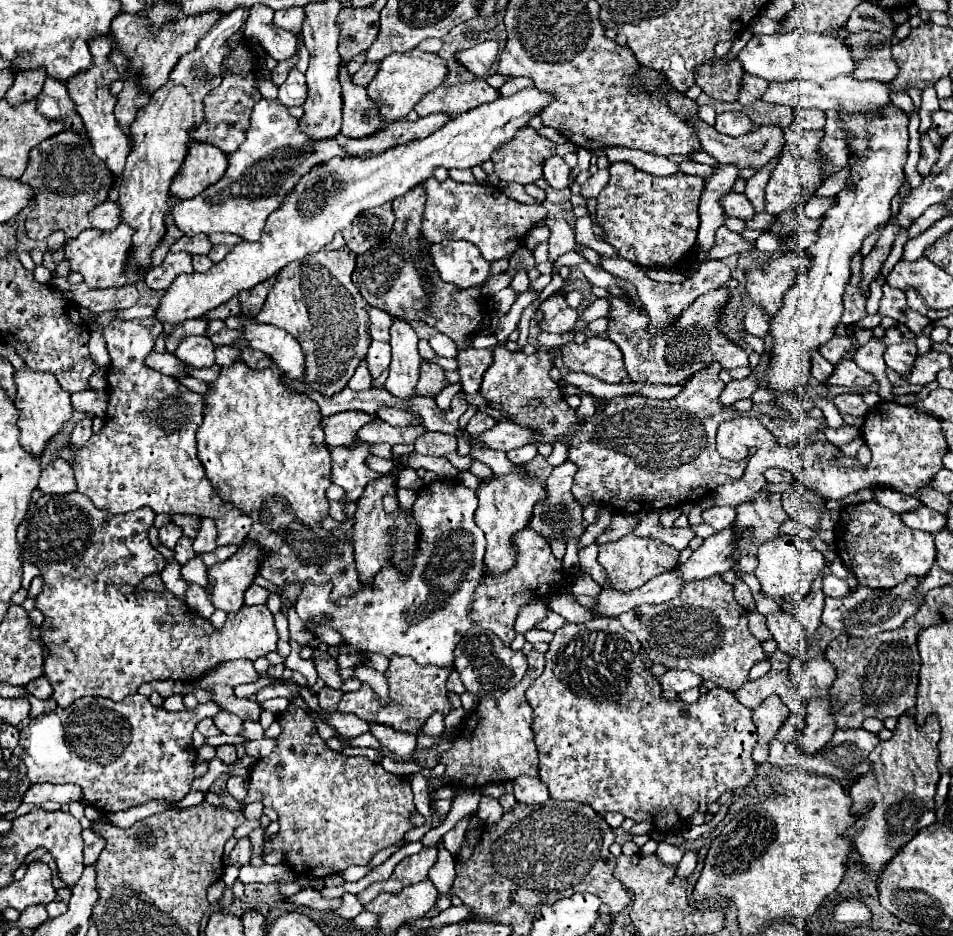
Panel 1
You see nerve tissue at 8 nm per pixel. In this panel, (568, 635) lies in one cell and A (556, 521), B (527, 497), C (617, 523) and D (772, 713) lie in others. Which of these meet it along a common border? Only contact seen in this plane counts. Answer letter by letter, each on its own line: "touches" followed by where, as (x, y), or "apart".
A: apart
B: apart
C: apart
D: touches (756, 738)

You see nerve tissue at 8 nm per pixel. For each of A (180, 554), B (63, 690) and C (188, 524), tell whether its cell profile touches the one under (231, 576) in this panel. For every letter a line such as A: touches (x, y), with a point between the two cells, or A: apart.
A: apart
B: touches (236, 611)
C: apart

